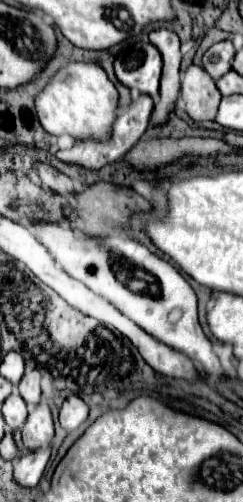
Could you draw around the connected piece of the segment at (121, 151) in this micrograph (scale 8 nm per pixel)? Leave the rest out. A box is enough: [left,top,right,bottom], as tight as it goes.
[56,94,154,170]

